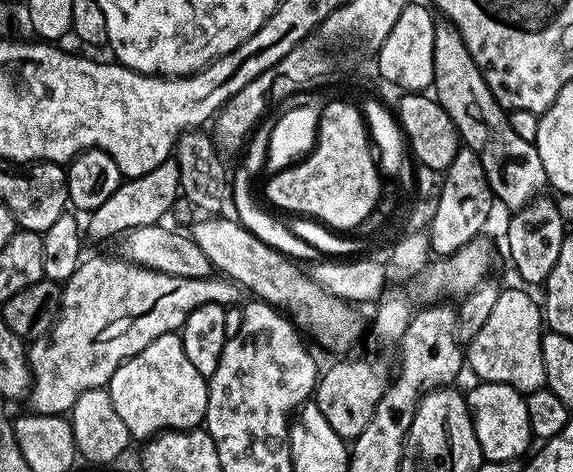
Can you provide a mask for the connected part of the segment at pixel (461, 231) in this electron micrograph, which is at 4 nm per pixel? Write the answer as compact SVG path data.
M460 146L443 176L441 201L429 228L432 252L439 257L451 255L469 241L480 238L484 234L483 226L491 215L491 203L493 204L491 186L485 177L485 169L481 169L477 153Z

